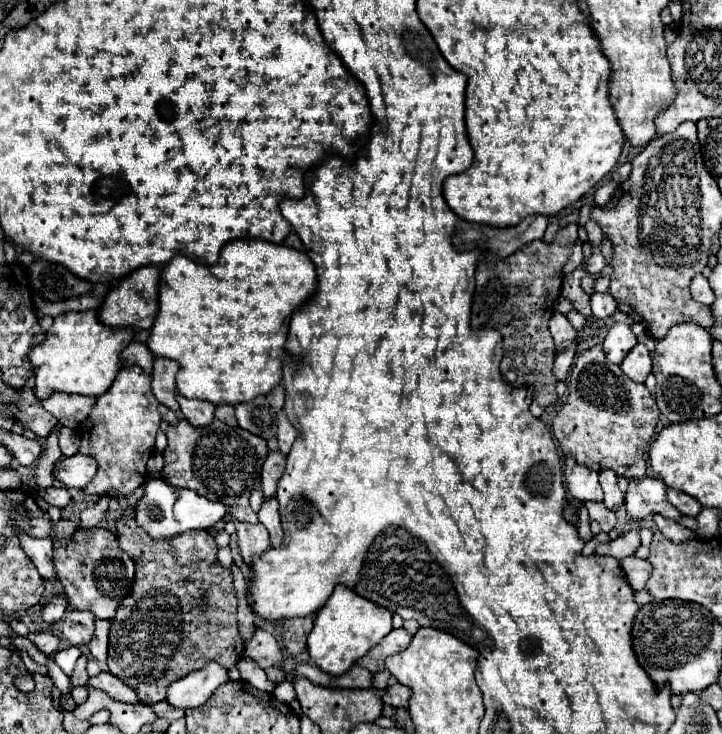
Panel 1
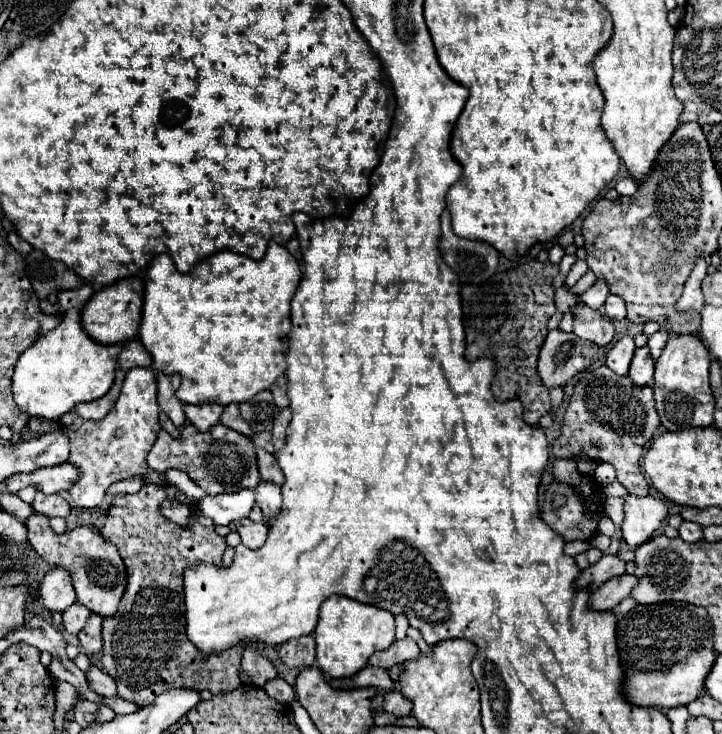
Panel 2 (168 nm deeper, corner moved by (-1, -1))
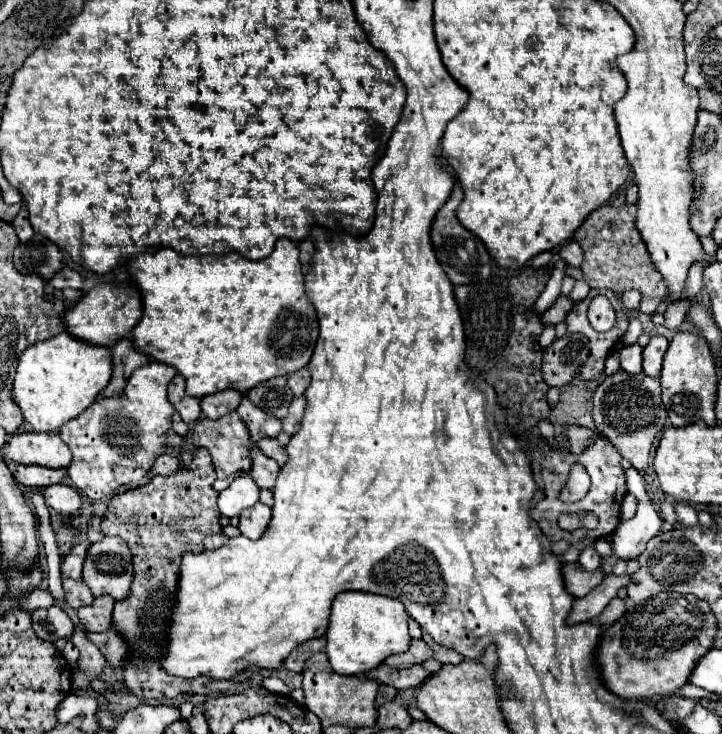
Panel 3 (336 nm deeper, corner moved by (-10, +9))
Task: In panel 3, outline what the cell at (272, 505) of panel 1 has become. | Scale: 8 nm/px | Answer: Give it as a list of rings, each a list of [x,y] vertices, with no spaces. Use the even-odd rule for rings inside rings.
[[[252,447],[252,475],[250,477],[256,481],[258,487],[272,491],[276,485],[278,471],[280,471],[280,467],[276,461],[272,461],[264,453],[260,453],[258,447]]]

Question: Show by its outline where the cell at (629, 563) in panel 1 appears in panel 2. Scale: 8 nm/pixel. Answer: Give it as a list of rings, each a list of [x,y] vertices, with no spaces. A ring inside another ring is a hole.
[[[621,575],[619,579],[611,579],[591,593],[589,605],[593,607],[593,611],[611,611],[621,599],[631,595],[635,583],[639,583],[635,575]]]

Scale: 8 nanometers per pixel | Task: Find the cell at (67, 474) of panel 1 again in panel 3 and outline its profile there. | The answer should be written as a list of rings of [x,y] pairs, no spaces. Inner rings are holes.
[[[6,461],[10,473],[20,485],[28,487],[48,487],[54,483],[62,483],[68,475],[66,469],[48,469],[48,467],[38,467],[38,465],[20,465],[14,461]]]

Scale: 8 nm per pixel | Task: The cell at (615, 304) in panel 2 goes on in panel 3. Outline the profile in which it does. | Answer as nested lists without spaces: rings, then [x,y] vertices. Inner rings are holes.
[[[636,289],[624,291],[622,297],[620,297],[620,301],[622,301],[622,305],[624,305],[626,311],[634,311],[634,309],[638,309],[638,305],[640,305],[640,293],[638,293]]]

